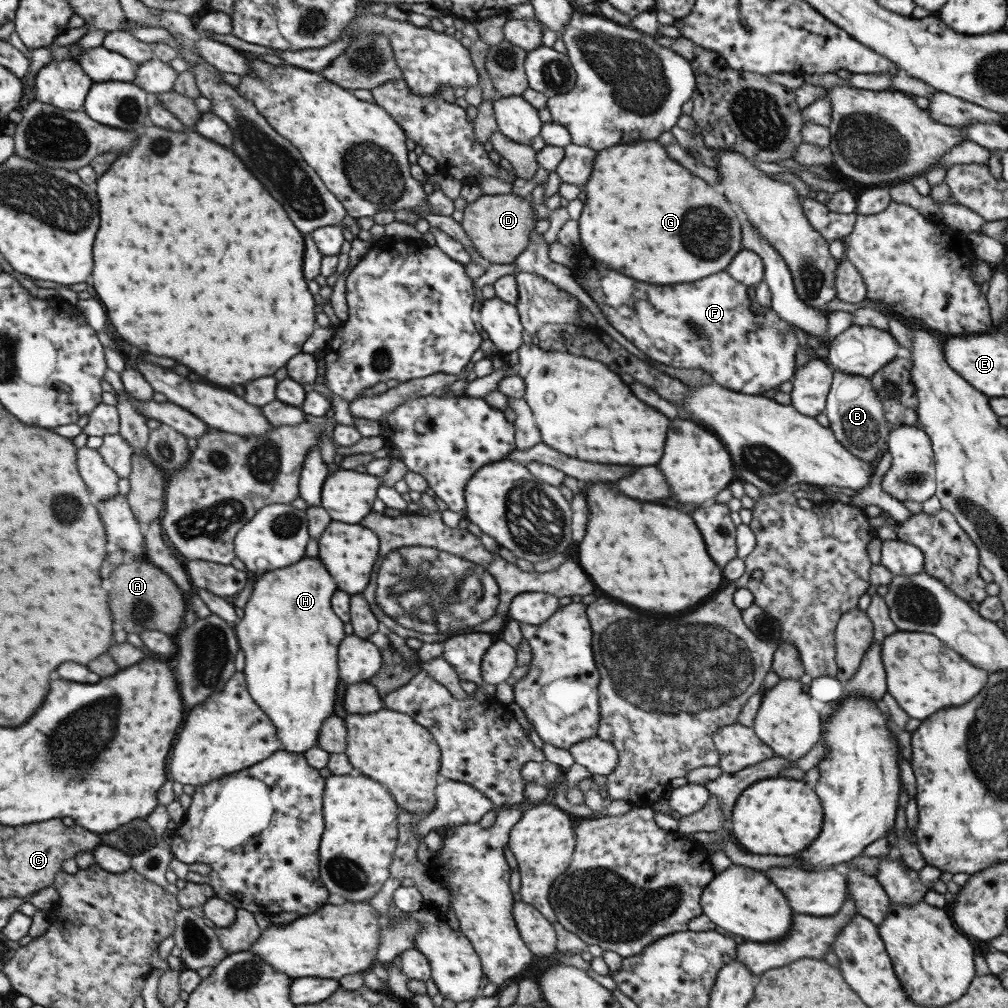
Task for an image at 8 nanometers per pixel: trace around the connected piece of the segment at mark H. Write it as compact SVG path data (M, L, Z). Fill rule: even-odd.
M304 558L300 562L295 562L289 567L279 568L266 572L256 577L256 584L254 592L250 596L246 608L244 608L244 618L238 620L235 624L235 634L239 642L240 649L245 654L245 667L243 673L245 674L248 692L250 696L257 702L258 708L268 716L268 719L274 723L277 728L278 738L285 746L285 749L290 752L297 752L304 754L310 747L317 746L320 727L324 720L334 716L334 709L336 702L336 688L338 688L339 670L338 670L338 648L342 640L346 637L344 632L344 623L334 612L330 606L330 598L336 592L336 582L332 580L332 576L328 574L328 570L324 568L324 564L318 558Z

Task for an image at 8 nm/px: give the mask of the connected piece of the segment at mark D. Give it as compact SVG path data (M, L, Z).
M515 193L482 195L468 203L463 212L462 229L472 240L477 252L494 264L513 264L529 245L528 237L535 224L535 210L530 197Z

